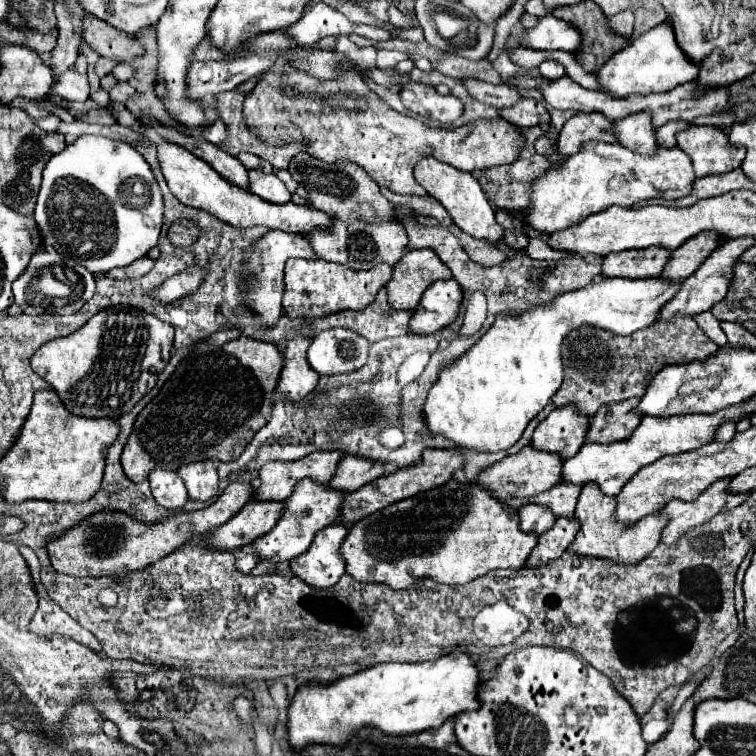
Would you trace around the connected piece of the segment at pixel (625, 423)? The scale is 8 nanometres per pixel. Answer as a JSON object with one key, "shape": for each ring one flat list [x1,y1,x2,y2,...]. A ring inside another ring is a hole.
{"shape":[[627,399,601,407,601,411,589,419,585,443,613,443,631,437,641,423,641,415,635,411,637,403,639,399]]}

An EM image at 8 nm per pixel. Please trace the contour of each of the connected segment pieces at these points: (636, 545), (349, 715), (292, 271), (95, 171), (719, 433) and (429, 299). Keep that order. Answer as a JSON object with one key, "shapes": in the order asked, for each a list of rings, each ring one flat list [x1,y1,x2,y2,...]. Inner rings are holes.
{"shapes":[[[585,485,575,507,575,517,579,519,581,529,575,541,569,545,569,551,575,551,577,555,609,559,613,563,637,565,659,545,661,529,665,527,665,519,661,515,653,513,643,517,633,527,621,527,621,523,615,521,615,505,617,505,615,497,605,497,595,485]],[[453,651,445,657,439,657,437,661,427,661,427,663,371,665,353,675,335,679,333,683,311,681,311,683,299,687,295,697,291,699,291,705,287,711,287,723,285,723,287,739,295,751,303,751,303,747,309,747,309,745,333,745,333,747,341,749,363,727,375,727,383,735,391,735,391,737,415,735,415,733,421,733,427,729,441,727,441,723,445,723,449,717,453,717,461,711,477,709,479,707,477,685,479,685,477,667,469,659,469,655,465,655,461,651]],[[289,259,285,263,283,309,291,317,321,317,343,309,367,307,375,293,391,279,391,265,379,263,369,271,353,271,323,259]],[[81,135,61,153,53,155,45,165,33,219,39,225,43,241,55,247,59,255,81,263,91,273,107,273,109,269,131,265,135,259,145,257,145,253,157,245,163,223,163,201,147,161,135,147,103,135]],[[727,421,727,423,721,423,713,435,715,441,729,441,733,439,735,435,735,421]],[[455,279,435,281,421,295,417,309,413,311,413,321,409,321,409,333,433,335,451,325,459,313,461,299,463,293]]]}

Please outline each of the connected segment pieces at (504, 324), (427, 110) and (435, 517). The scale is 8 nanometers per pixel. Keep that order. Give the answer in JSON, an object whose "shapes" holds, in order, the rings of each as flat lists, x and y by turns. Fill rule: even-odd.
{"shapes":[[[661,277,653,279,601,279,583,289,555,295,551,301,531,305,515,315,497,315,491,329,461,357,439,371,439,379,429,389,423,403,425,423,431,435,441,435,461,449,471,451,503,451,523,435,527,423,551,401,563,383,561,347,569,331,591,325,613,331,615,335,631,335,649,327,657,319,657,311,679,291,679,283,667,283]],[[407,83,401,89,403,105,421,115,439,123,453,123,463,113,463,103,453,95,439,95,435,87,423,83]],[[451,479,437,489,429,489,415,497,393,503,391,507,361,519,361,523,355,523,341,545,341,555,345,557,347,573,355,581,385,583,391,589,407,589,417,579,425,577,437,583,457,585,469,583,493,569,521,569,535,545,537,535,521,533,517,515,511,517,511,513,501,507,497,499,491,499,489,493,481,491,473,483,459,483]]]}

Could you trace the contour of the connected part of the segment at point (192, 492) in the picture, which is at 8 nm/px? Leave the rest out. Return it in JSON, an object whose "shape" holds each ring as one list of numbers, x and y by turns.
{"shape":[[197,461,197,463,183,465,179,469,179,477,183,479,191,499,207,501,213,495,217,495,219,479,217,479,215,461]]}

